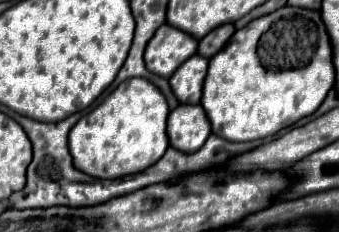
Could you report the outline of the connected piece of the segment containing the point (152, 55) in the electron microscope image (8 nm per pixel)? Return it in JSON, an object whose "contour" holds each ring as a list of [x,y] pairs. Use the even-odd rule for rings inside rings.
{"contour":[[[163,23],[155,37],[147,43],[145,65],[149,71],[161,77],[171,77],[171,73],[175,73],[181,63],[197,53],[197,45],[199,41],[189,37],[189,33]]]}

